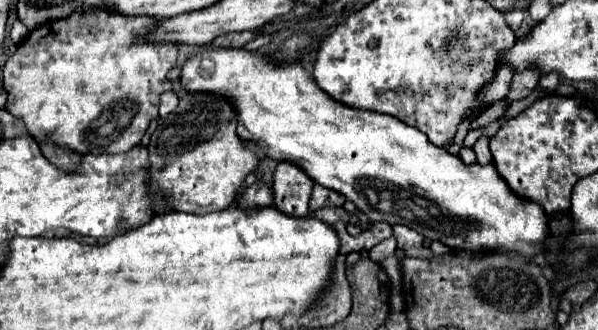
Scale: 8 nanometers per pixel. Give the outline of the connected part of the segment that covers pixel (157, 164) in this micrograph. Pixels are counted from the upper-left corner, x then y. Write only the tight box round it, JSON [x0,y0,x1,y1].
[148,93,258,215]

